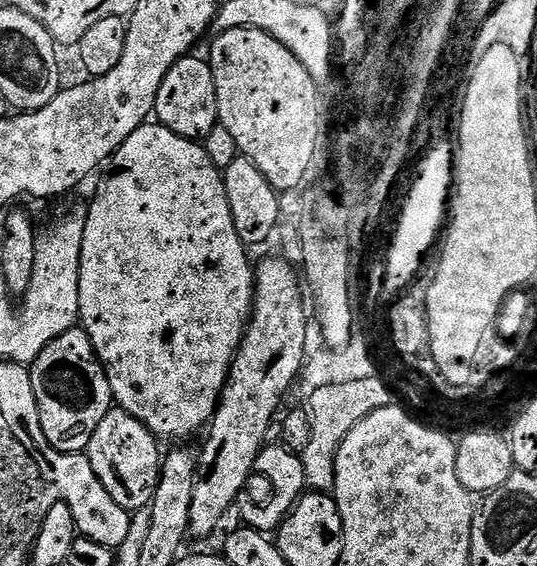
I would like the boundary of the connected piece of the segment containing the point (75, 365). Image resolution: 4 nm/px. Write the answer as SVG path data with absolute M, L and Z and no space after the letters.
M83 327L65 328L63 333L57 335L53 341L47 342L41 349L44 350L37 355L36 362L31 362L30 372L32 375L32 382L34 383L34 399L38 399L38 419L42 423L42 435L46 435L50 447L54 447L60 453L84 453L85 450L87 450L90 439L94 435L94 431L98 431L98 423L102 423L102 419L106 419L106 415L114 407L112 388L108 382L108 376L106 375L104 366L101 365L99 359L97 359L90 335Z

